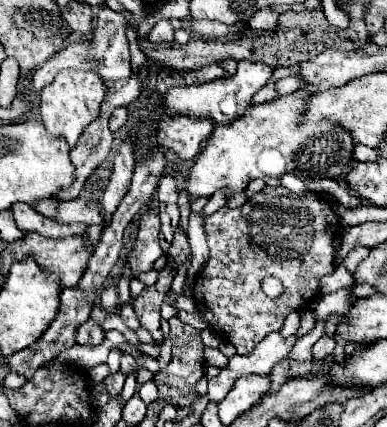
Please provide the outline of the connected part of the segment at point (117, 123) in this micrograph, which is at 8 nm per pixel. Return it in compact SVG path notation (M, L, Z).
M120 106L120 108L116 108L116 110L112 112L112 116L110 116L110 130L112 130L112 132L116 132L116 130L120 130L120 128L124 126L124 122L126 122L126 118L128 118L128 110L126 110L124 106Z

